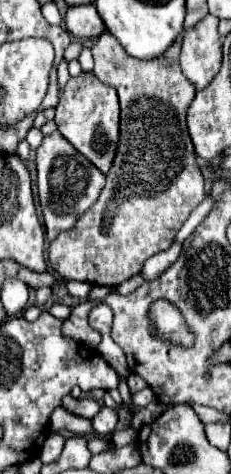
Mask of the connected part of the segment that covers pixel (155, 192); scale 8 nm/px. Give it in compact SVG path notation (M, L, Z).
M112 34L100 36L92 48L96 78L116 88L118 92L122 108L122 120L120 120L122 136L118 144L118 154L114 158L110 174L106 176L106 186L94 208L90 208L90 212L86 212L72 230L62 232L54 242L50 242L48 260L62 280L80 280L96 286L118 286L124 280L136 276L142 270L146 258L172 246L178 230L182 228L190 212L206 196L202 172L196 164L194 146L186 128L186 110L196 92L194 86L182 74L178 64L180 40L182 34L160 60L138 60L128 56Z

